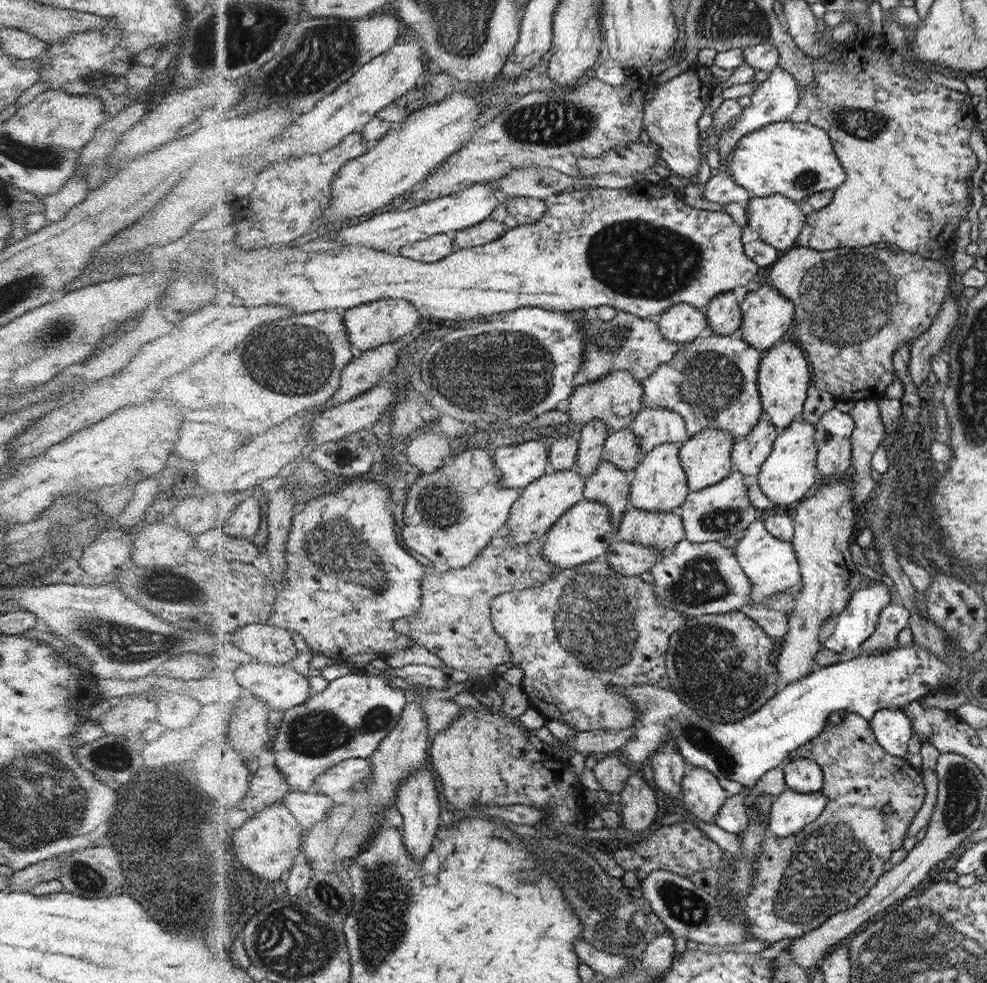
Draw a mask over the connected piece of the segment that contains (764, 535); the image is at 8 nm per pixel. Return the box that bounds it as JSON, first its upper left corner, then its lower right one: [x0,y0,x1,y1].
[733,519,803,603]

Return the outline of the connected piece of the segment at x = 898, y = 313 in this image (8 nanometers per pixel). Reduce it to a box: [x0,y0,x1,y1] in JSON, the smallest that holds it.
[767,246,950,401]

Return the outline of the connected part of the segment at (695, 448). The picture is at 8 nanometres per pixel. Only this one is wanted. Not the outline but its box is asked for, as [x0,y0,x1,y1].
[679,427,734,492]

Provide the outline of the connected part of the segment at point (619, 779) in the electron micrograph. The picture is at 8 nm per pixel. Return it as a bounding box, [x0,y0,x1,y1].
[593,751,632,799]

